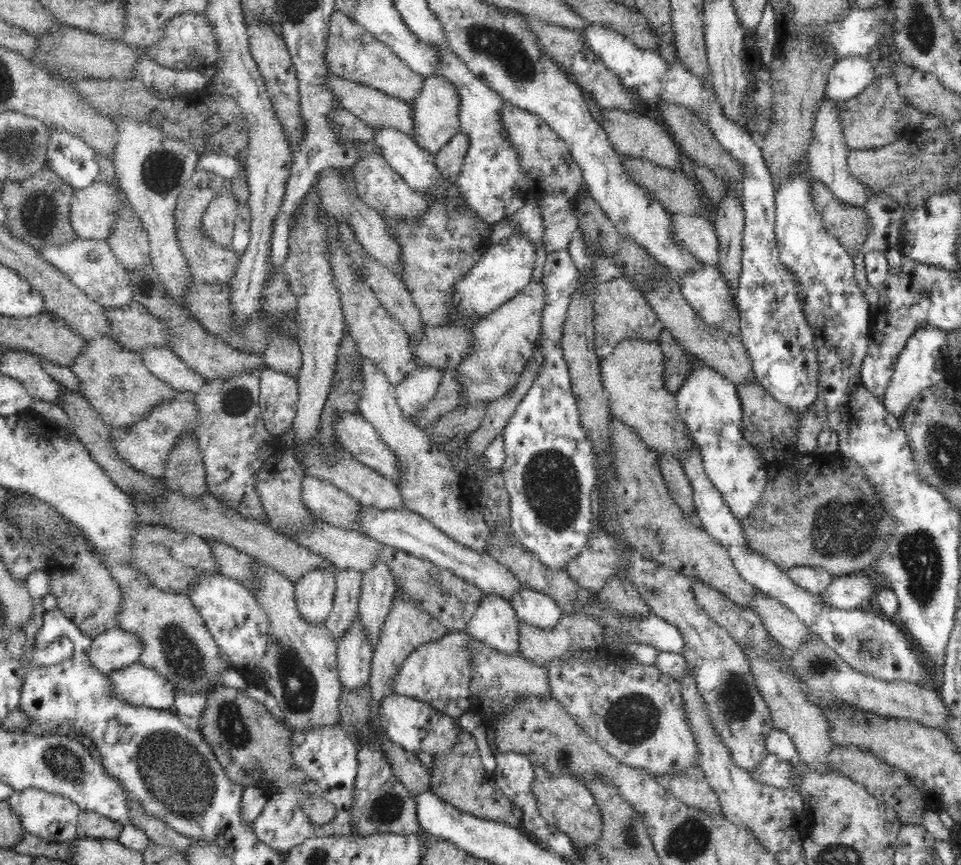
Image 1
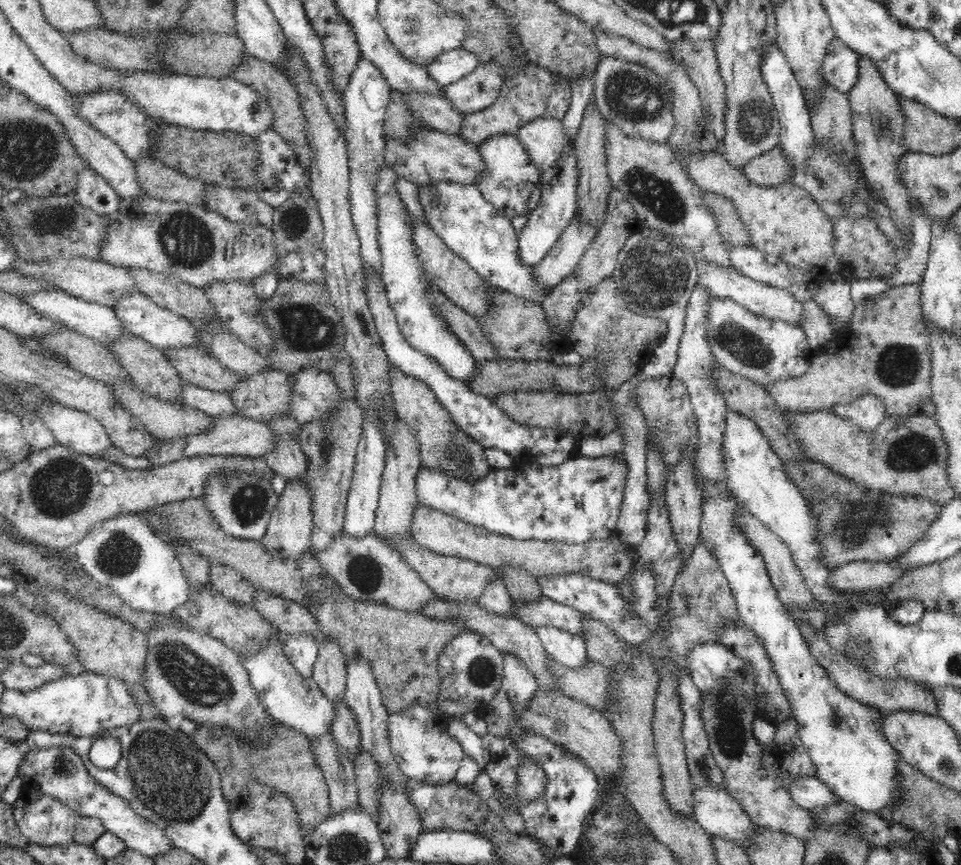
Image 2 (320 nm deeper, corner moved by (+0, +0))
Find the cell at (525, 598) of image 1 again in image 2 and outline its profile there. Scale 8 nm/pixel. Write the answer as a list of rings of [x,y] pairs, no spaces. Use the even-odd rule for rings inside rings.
[[[538,626],[535,631],[540,637],[547,654],[568,668],[584,668],[589,660],[584,637],[570,634],[555,626]]]

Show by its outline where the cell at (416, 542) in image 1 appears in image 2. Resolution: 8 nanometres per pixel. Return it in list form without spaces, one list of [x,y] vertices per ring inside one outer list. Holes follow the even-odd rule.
[[[542,596],[538,602],[528,602],[518,606],[512,604],[512,616],[520,619],[523,623],[533,626],[555,626],[570,634],[584,637],[583,614],[571,606],[556,602],[551,598]]]

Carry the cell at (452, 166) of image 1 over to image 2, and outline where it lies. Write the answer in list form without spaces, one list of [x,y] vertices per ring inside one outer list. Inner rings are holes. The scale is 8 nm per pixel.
[[[532,62],[515,72],[512,80],[501,87],[501,92],[492,106],[464,115],[459,136],[477,146],[490,136],[514,134],[536,118],[555,118],[562,121],[571,101],[571,84],[558,73]]]

